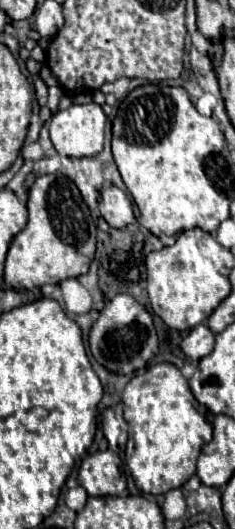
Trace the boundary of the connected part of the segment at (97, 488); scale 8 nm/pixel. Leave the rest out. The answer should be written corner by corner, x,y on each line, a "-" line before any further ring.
97,451
85,457
79,467
79,483
91,497
121,495
125,491
125,473
119,455

